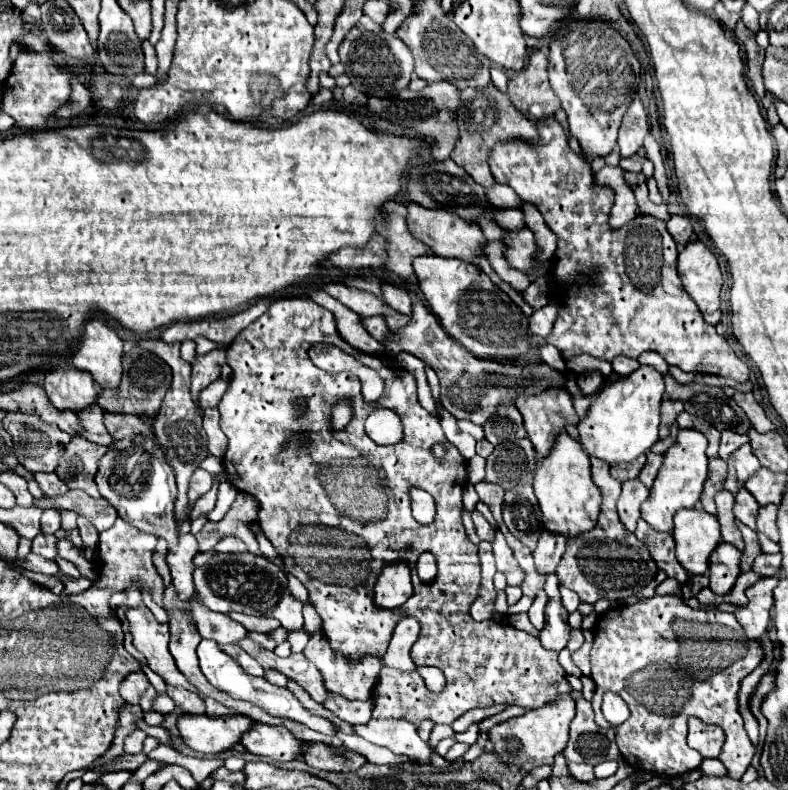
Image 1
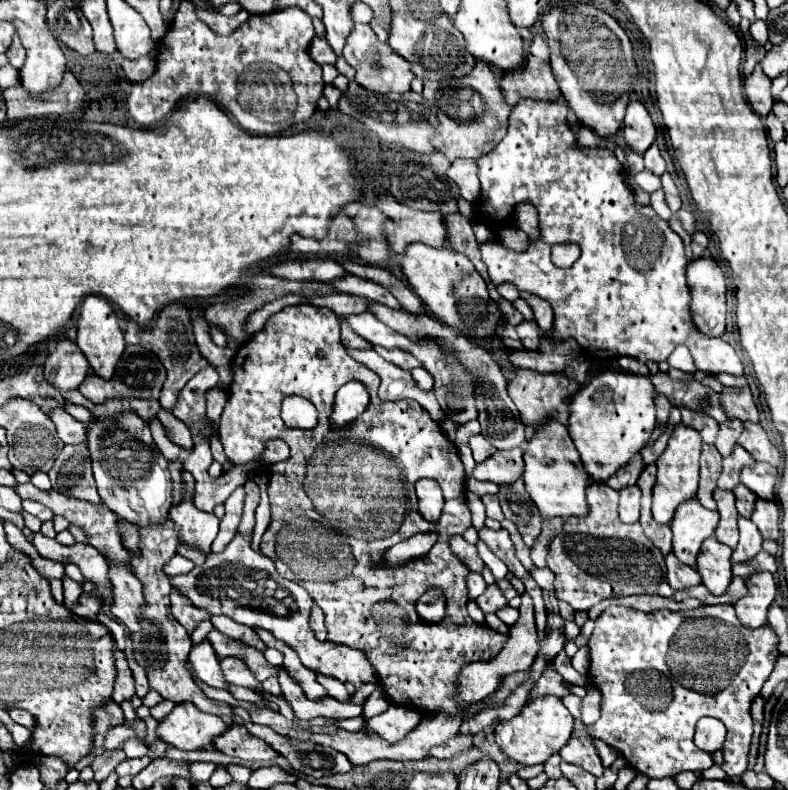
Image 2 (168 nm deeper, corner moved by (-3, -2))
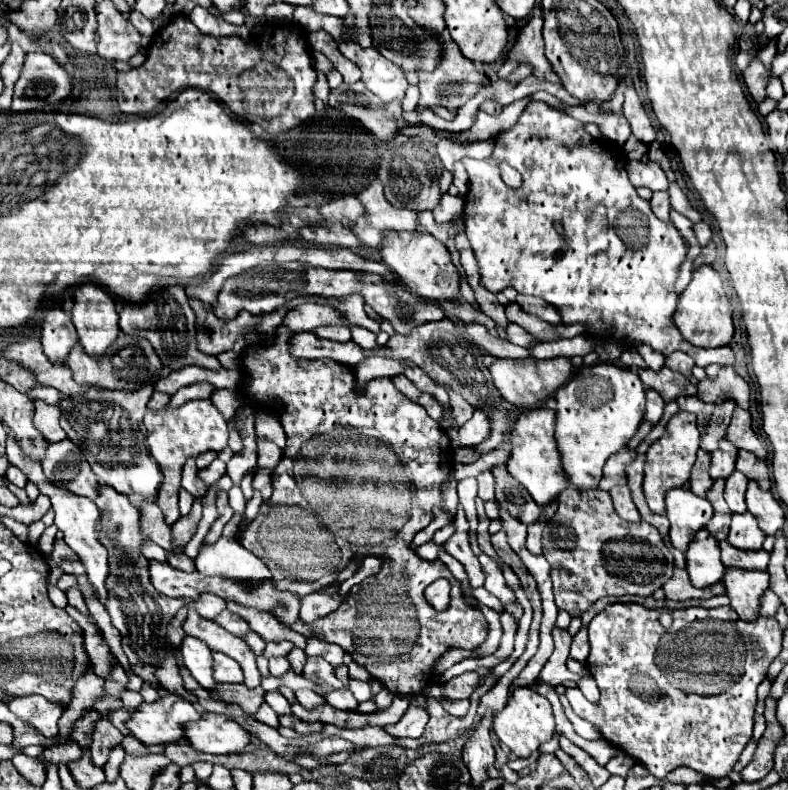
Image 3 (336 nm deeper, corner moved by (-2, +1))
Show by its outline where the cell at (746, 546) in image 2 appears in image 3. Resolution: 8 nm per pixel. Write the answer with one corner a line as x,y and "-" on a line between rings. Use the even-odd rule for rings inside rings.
750,513
732,515
732,525
728,533
730,545
746,551
756,551
762,547
764,539
766,535
762,533
762,529
758,529
758,523
754,521
754,517
750,517

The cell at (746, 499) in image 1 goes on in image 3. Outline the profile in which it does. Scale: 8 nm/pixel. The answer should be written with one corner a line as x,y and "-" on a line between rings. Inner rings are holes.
734,471
730,477
726,477
726,489
724,497
732,513
746,513
746,503
744,503
744,493
746,493
748,479
744,473

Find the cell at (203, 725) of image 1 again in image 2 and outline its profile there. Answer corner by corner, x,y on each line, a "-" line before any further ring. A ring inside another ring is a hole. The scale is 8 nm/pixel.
183,702
159,722
157,734
167,744
181,750
205,750
211,746
211,740
227,732
227,728
229,724
225,724
219,716
199,712
193,704

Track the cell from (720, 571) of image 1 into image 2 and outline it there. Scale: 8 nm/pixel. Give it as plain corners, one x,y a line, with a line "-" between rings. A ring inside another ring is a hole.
713,536
705,540
699,560
697,560
697,572
703,578
703,584
709,588
711,594
721,596
727,592
727,586
731,584
733,572
731,572
731,548
715,540

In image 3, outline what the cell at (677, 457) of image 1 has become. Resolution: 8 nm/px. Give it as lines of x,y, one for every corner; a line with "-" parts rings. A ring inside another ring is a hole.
678,411
666,425
666,433
656,439
650,449
646,451
646,465
644,465
644,497
648,507
654,513
666,513
664,509
664,495
666,491
674,489
674,487
684,487
690,479
690,469
696,461
696,451
700,443
700,431
696,427
696,415
694,413
686,413
686,411

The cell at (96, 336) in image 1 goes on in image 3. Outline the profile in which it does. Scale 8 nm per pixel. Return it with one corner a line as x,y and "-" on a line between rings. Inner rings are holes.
84,283
74,291
72,323
90,357
102,357
120,333
114,299
94,283

